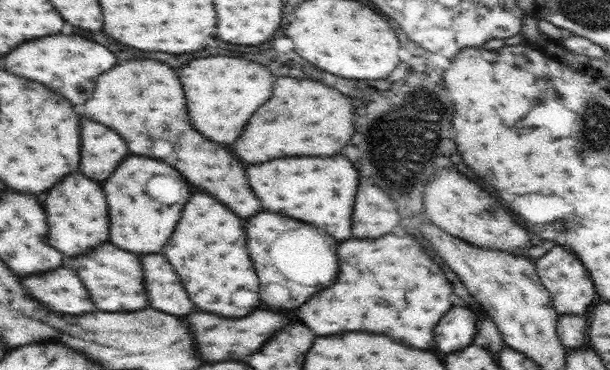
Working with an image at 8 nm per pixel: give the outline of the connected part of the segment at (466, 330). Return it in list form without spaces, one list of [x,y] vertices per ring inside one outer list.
[[[451,308],[435,326],[435,344],[441,352],[449,354],[453,350],[467,348],[475,334],[477,334],[477,322],[474,312],[469,308]]]

